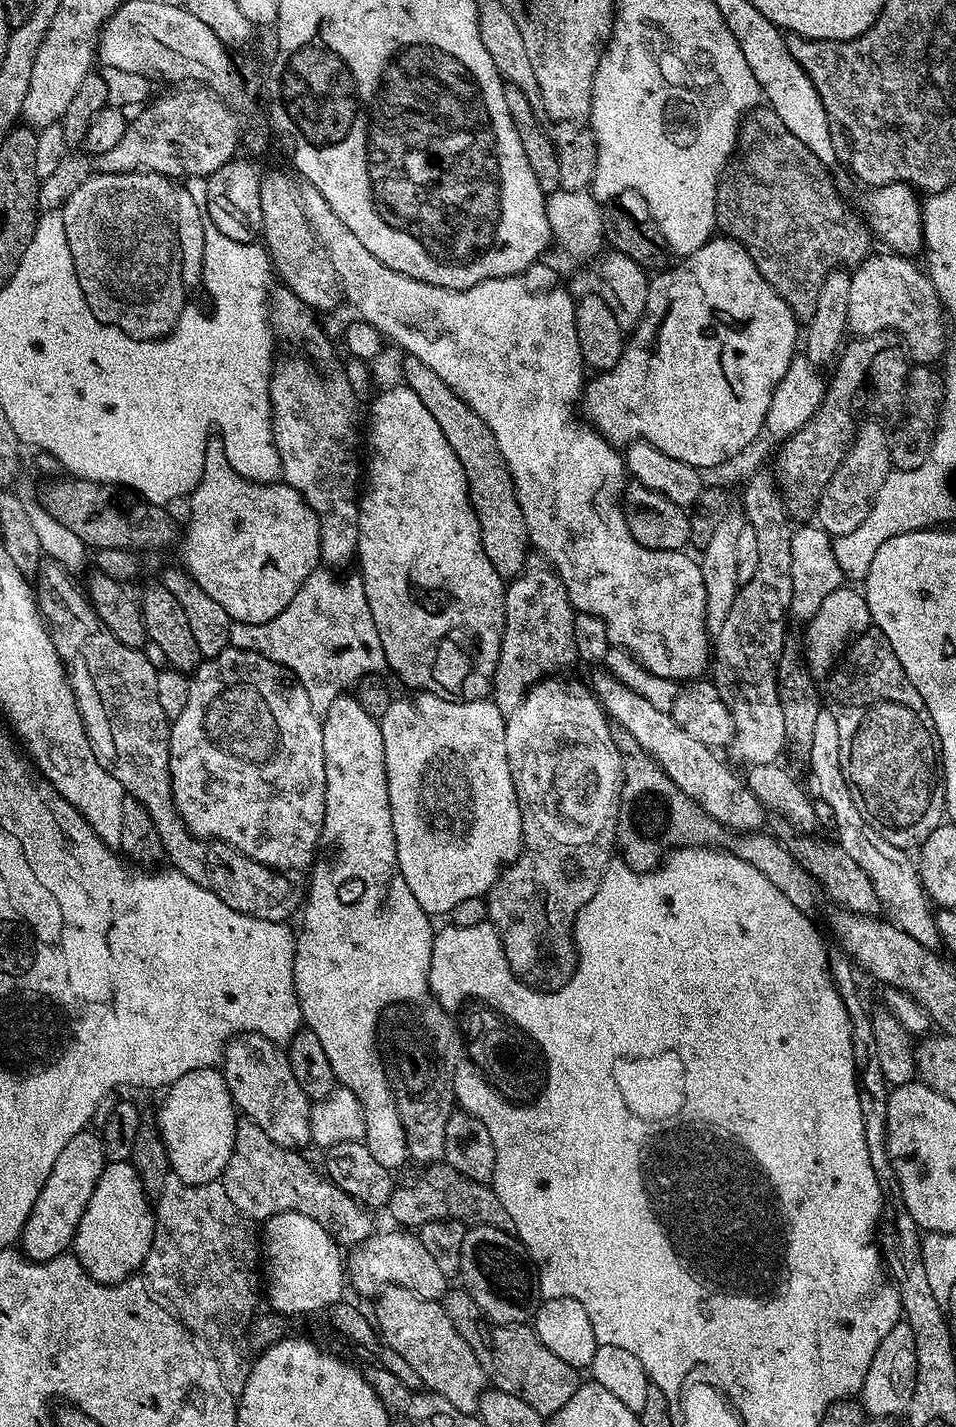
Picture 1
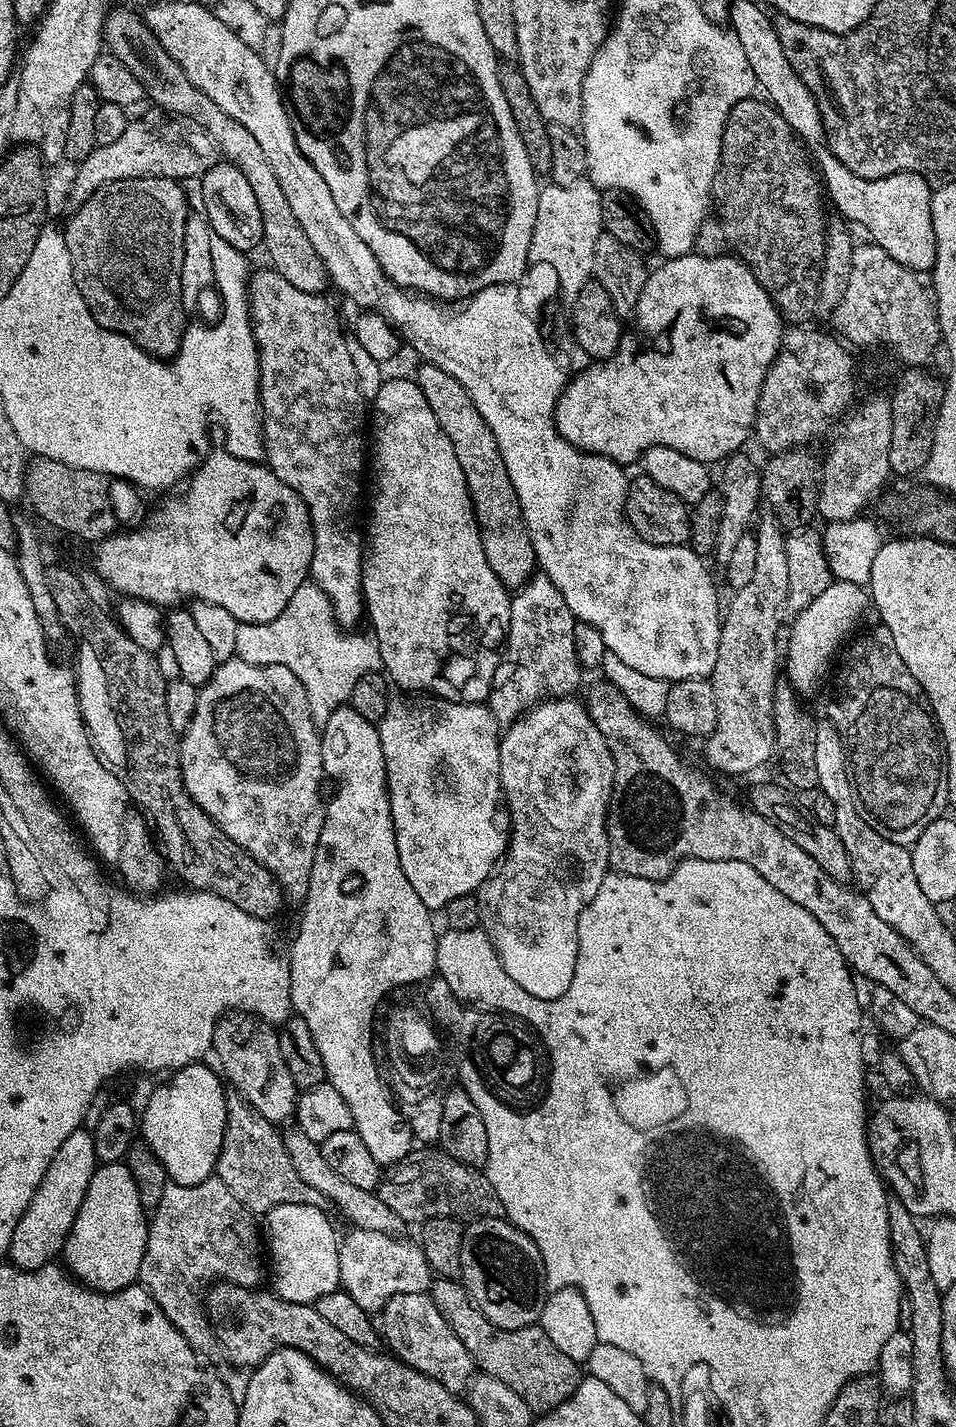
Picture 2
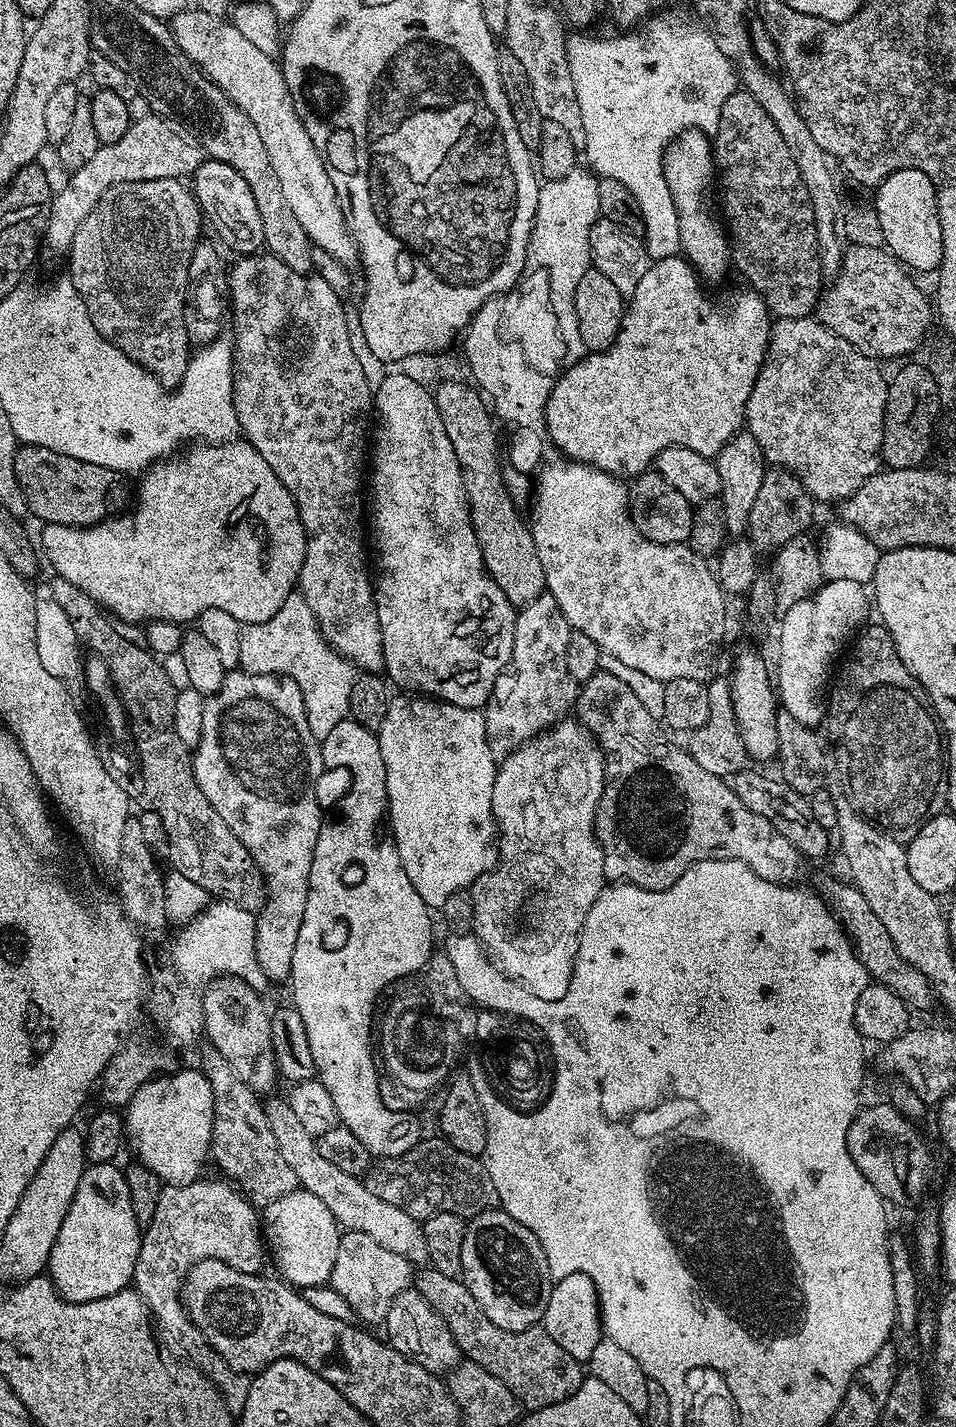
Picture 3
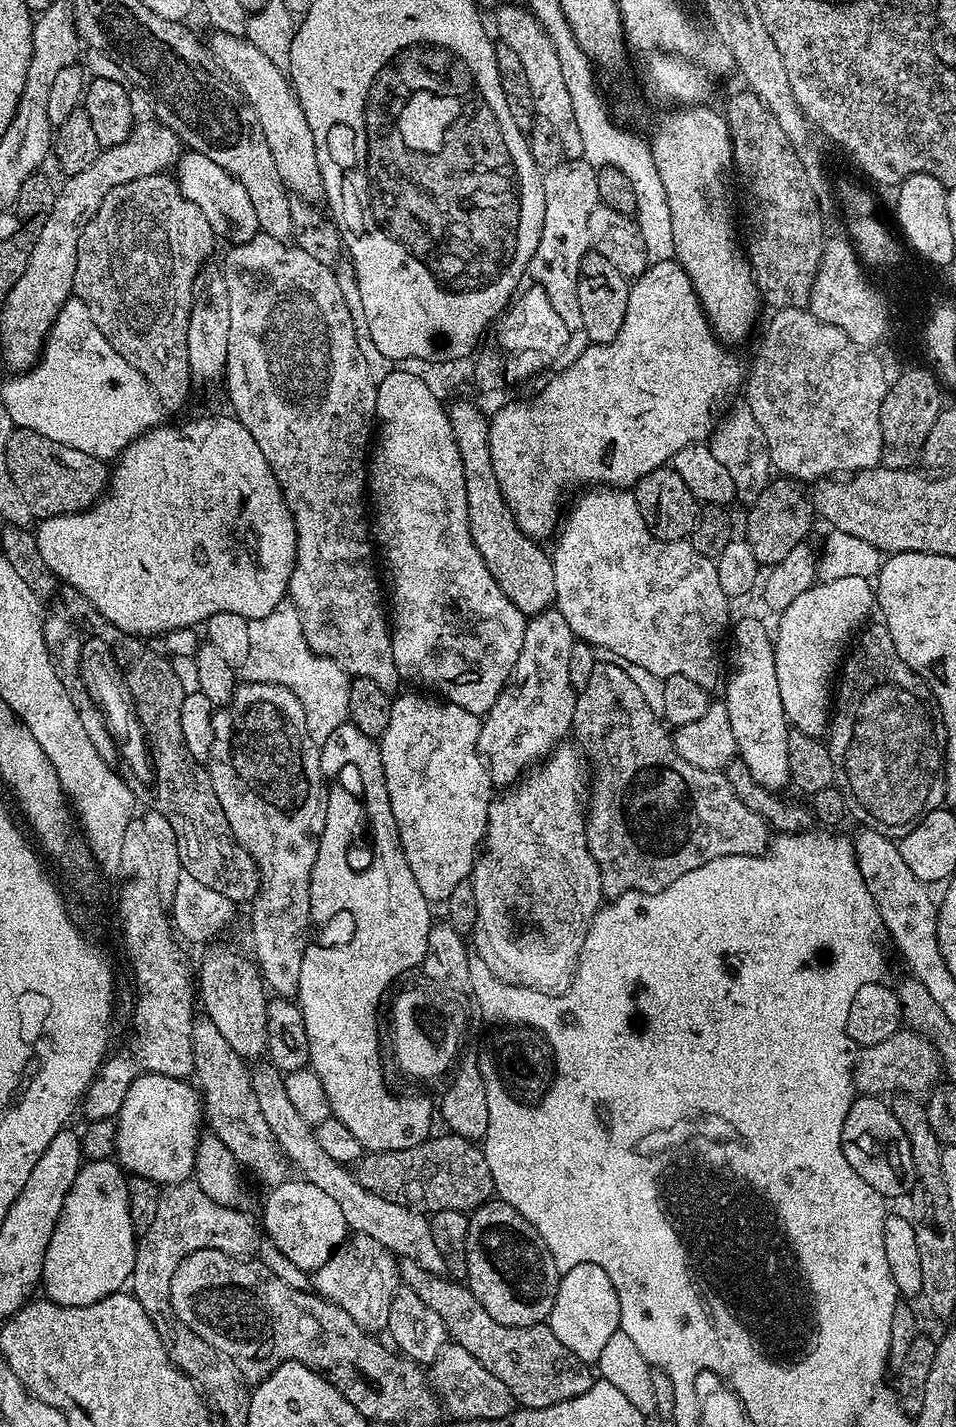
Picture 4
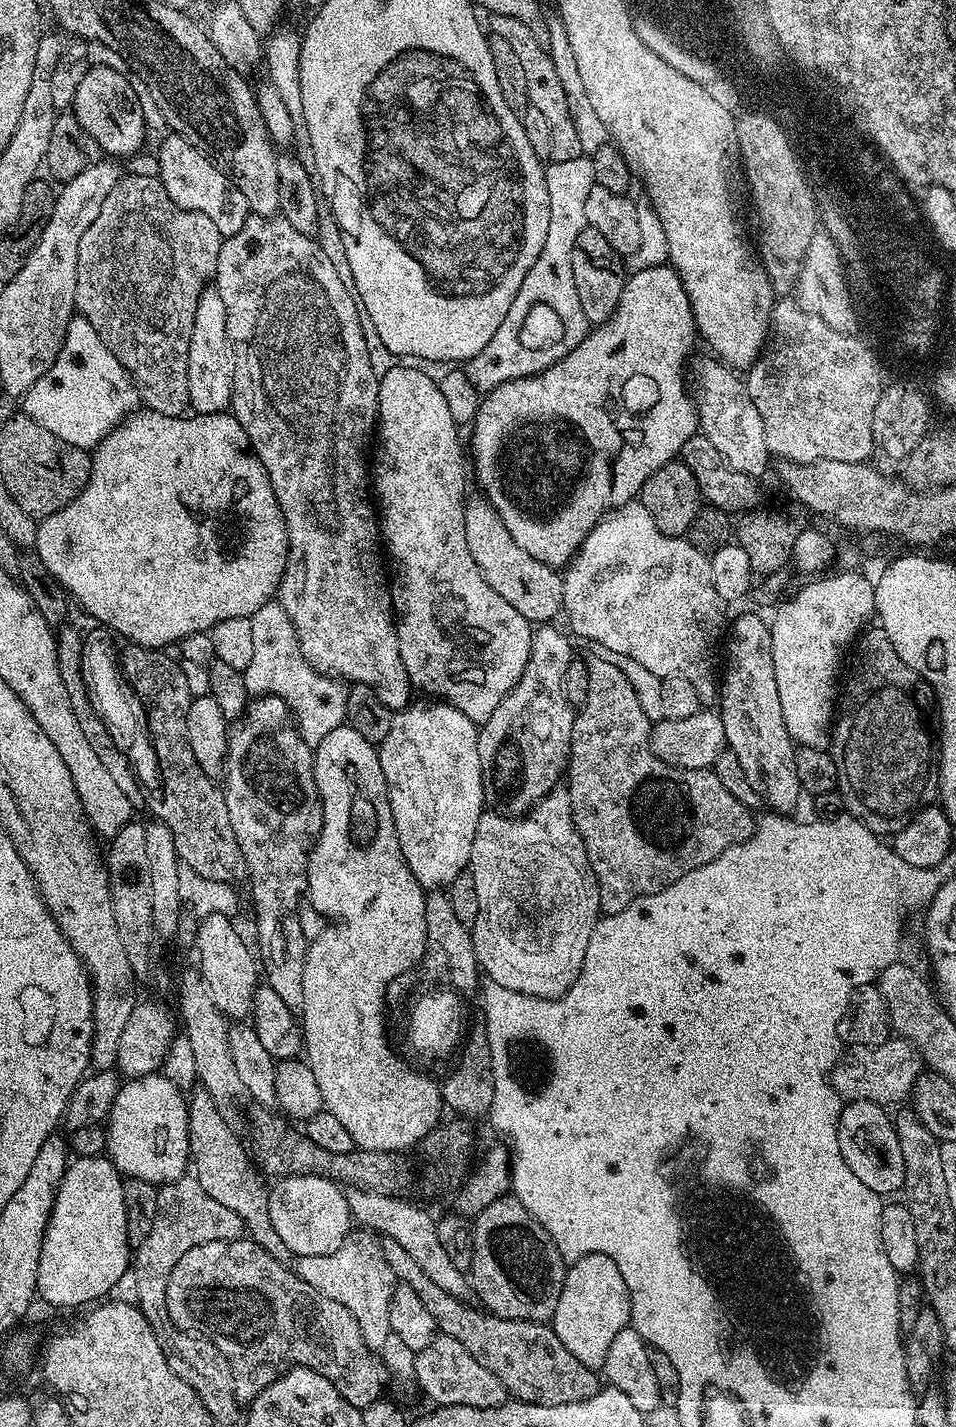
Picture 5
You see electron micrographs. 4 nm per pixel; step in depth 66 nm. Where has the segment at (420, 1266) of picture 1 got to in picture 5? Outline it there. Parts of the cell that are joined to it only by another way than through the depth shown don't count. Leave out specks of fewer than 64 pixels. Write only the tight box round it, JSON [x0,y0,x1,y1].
[294,1230,398,1350]

